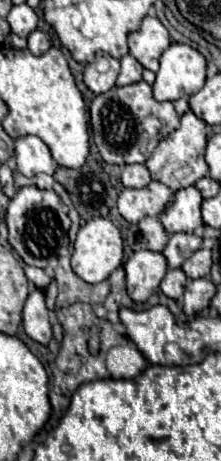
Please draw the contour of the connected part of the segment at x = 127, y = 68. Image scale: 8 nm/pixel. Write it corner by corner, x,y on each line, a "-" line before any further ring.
130,54
124,56
122,60
122,70
118,74
118,80
116,80
116,86
126,86
126,84
134,84
134,82
140,82
142,80
142,72
144,68
140,66
140,62
136,58
132,58

